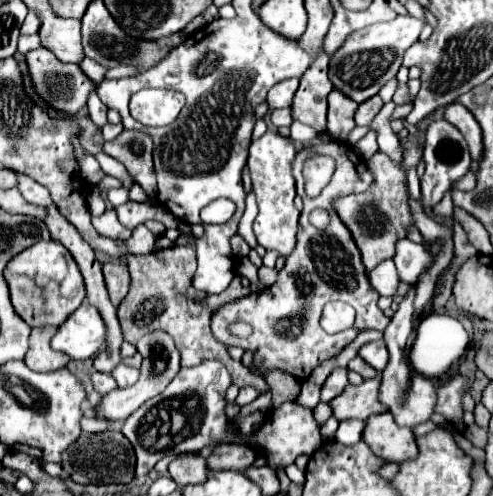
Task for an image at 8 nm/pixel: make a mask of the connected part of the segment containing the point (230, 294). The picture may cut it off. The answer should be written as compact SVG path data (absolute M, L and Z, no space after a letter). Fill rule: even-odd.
M187 245L161 249L147 255L129 255L127 267L131 273L131 287L129 287L129 295L119 305L119 323L123 329L125 341L135 345L143 335L151 331L165 331L173 337L181 353L181 367L195 367L203 359L219 359L231 373L231 383L235 383L237 387L251 385L259 393L269 391L269 385L263 377L253 375L241 361L233 361L229 357L227 347L213 337L209 327L211 315L217 307L227 305L251 293L249 287L241 285L239 277L235 277L221 295L207 295L207 293L195 291L195 287L191 287L191 275L197 267L195 247Z

